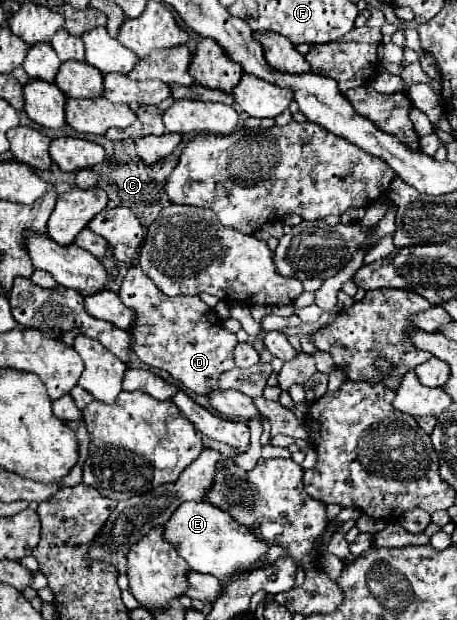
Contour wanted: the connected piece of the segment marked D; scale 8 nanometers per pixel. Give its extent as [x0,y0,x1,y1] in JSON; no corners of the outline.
[119,266,235,396]

